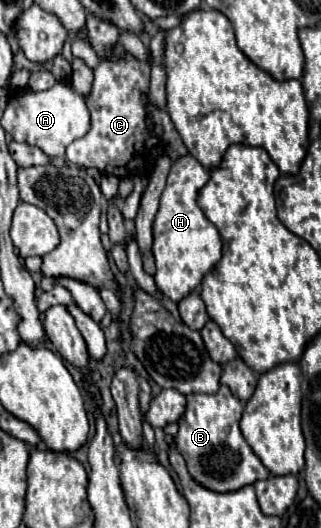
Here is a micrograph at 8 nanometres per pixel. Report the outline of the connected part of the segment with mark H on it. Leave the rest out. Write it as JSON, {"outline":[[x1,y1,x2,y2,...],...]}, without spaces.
{"outline":[[191,153,175,159,159,199,159,211,153,219,153,257,157,265,155,283,159,291,175,303,181,301,185,293,195,291,201,277,221,259,221,235,197,205,197,193,207,179,207,169]]}

